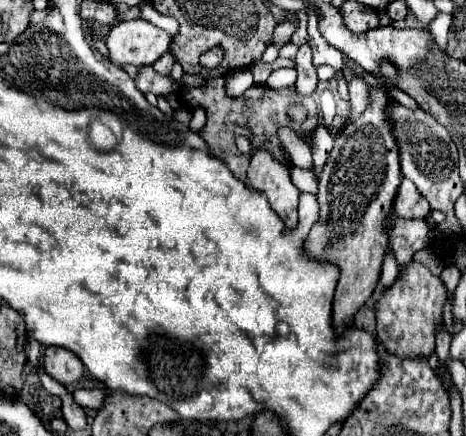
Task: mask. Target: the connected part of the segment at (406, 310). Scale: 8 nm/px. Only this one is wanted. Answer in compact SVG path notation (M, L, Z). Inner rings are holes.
M411 261L397 281L377 301L377 339L391 355L409 359L429 359L435 351L435 331L443 327L443 305L449 291L425 265Z

